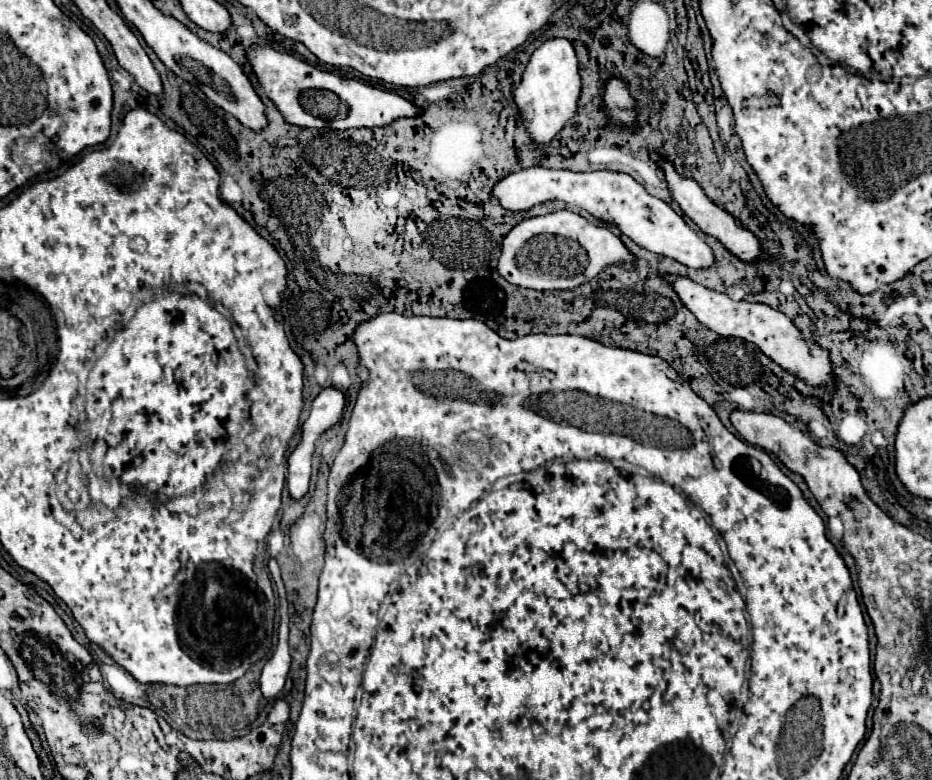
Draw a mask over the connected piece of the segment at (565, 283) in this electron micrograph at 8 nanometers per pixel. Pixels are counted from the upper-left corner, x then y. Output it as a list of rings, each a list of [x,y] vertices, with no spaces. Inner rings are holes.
[[[557,211],[525,219],[503,239],[497,271],[513,285],[537,291],[575,289],[597,277],[609,265],[639,267],[641,261],[607,227],[597,227],[571,211]]]

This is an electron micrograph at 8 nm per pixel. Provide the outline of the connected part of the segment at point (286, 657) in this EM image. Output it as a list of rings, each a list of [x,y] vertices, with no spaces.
[[[275,559],[269,561],[269,571],[271,571],[271,579],[277,591],[279,600],[279,628],[278,644],[275,653],[268,657],[263,673],[261,673],[261,691],[267,699],[275,699],[282,691],[287,679],[291,665],[291,656],[289,648],[289,615],[287,593],[282,581],[281,573],[279,573],[279,565],[275,563]]]

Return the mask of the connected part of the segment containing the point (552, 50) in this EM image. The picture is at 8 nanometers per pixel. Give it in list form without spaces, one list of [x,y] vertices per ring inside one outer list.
[[[561,37],[547,39],[541,47],[533,51],[527,69],[521,77],[521,83],[513,91],[515,105],[535,145],[547,145],[563,131],[563,125],[567,125],[567,121],[575,115],[579,93],[581,93],[581,75],[573,43]]]

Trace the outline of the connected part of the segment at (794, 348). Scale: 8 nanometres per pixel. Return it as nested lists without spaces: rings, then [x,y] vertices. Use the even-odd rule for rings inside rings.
[[[659,273],[659,277],[671,285],[671,289],[677,293],[681,303],[697,317],[699,323],[709,327],[711,331],[719,333],[721,337],[739,337],[745,341],[755,343],[767,357],[771,357],[775,363],[779,363],[783,369],[795,373],[799,379],[803,379],[809,385],[825,385],[833,391],[833,375],[831,375],[831,361],[829,353],[823,351],[821,357],[813,359],[807,351],[807,341],[803,339],[801,331],[777,309],[763,305],[763,303],[747,303],[747,301],[733,301],[725,293],[711,291],[687,277],[671,275],[671,273]]]

